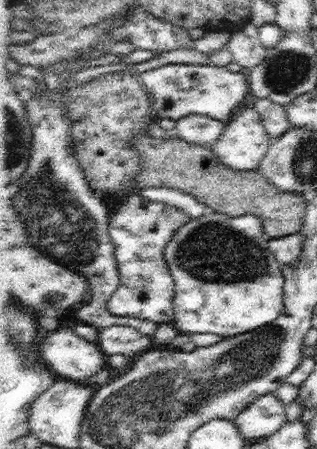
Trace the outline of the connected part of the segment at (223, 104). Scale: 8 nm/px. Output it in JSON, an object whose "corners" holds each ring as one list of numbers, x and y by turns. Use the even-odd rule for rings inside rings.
{"corners":[[171,63,148,70,141,76,150,92,150,101,163,117,181,120,184,116,204,114,230,123,239,113,237,108,252,92,248,72,231,72,226,66]]}

